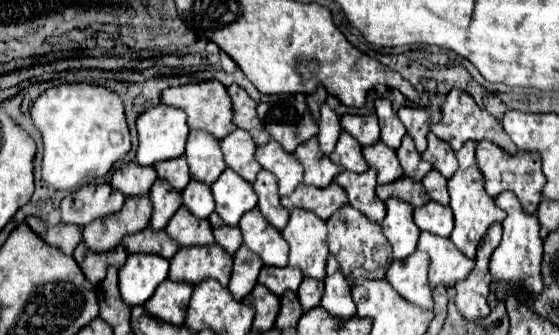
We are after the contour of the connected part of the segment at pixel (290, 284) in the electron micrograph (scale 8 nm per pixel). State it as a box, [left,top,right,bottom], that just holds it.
[258,266,302,296]

